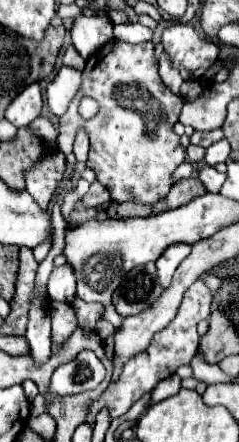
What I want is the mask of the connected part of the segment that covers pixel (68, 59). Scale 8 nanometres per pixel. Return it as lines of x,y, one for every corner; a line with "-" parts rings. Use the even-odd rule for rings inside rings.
67,46
67,48
65,48
65,54
63,54
63,64
65,64
65,66
71,66
71,68
75,68
75,70
83,70
85,60
79,58
79,54
77,54
77,50
75,50
73,46

